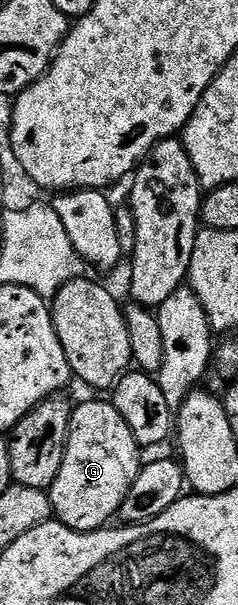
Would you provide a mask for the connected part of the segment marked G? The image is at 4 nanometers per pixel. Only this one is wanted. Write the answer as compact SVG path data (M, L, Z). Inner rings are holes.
M110 400L104 402L82 402L70 411L70 431L66 437L64 460L60 464L60 472L48 491L50 509L53 517L73 530L101 530L111 517L117 515L122 506L124 496L128 496L128 488L132 488L132 480L136 480L140 469L138 462L140 447L135 440L132 428L116 410Z

